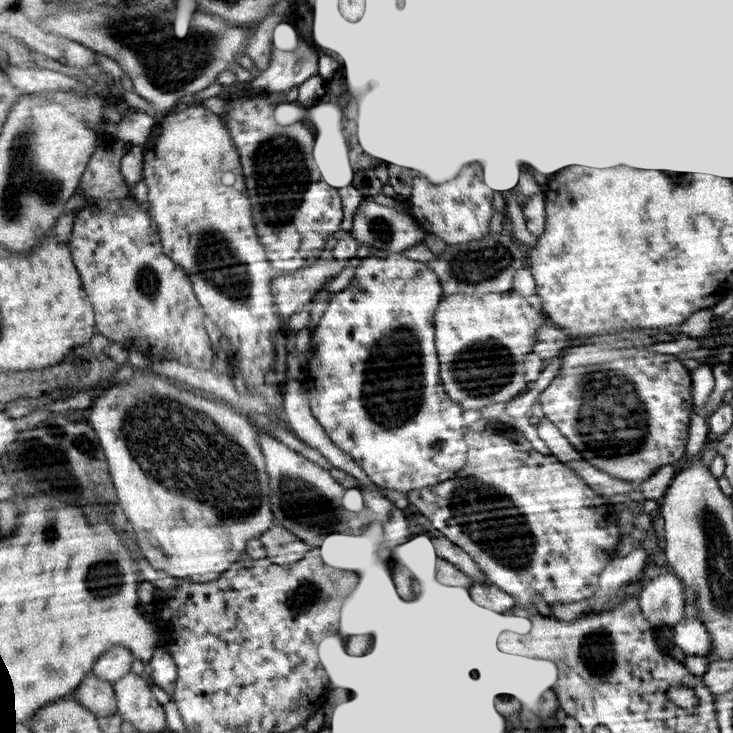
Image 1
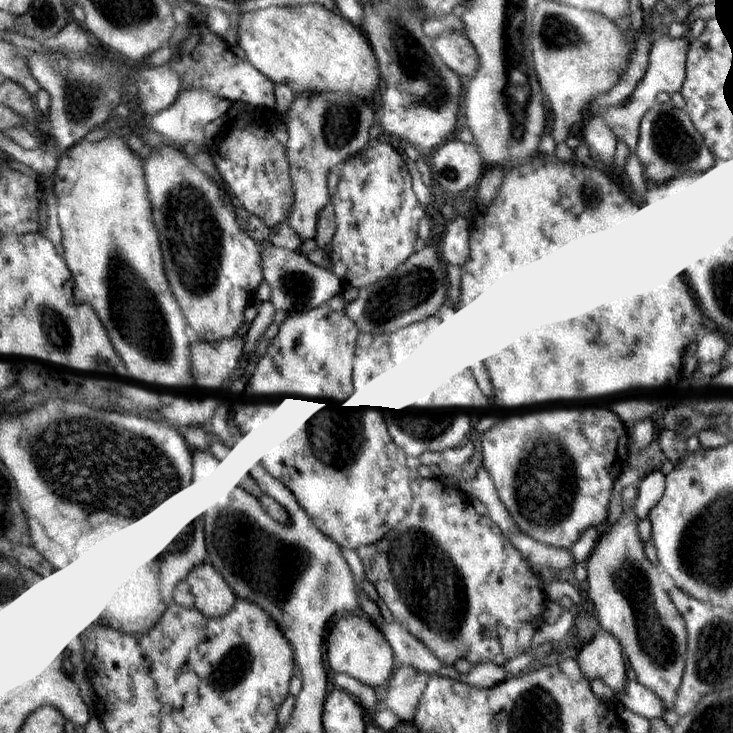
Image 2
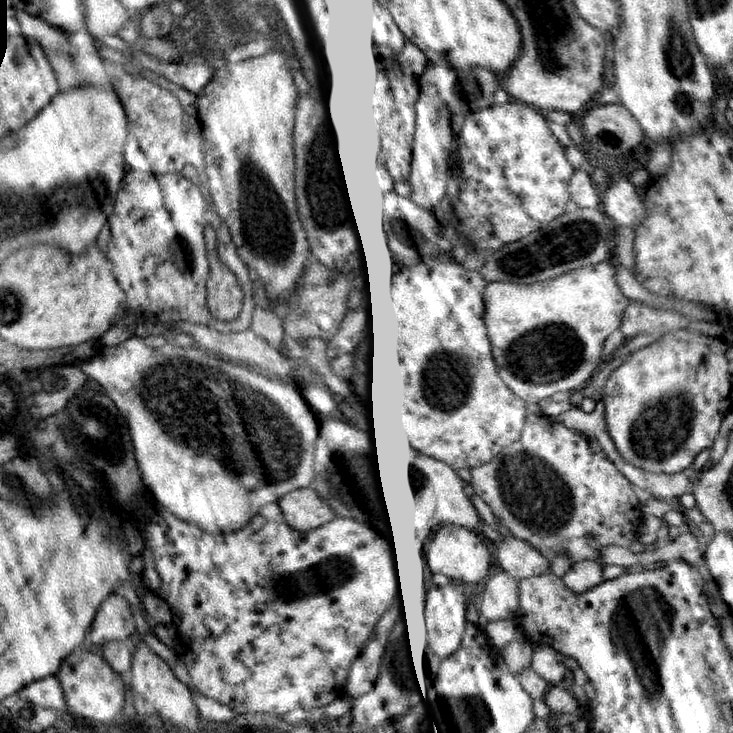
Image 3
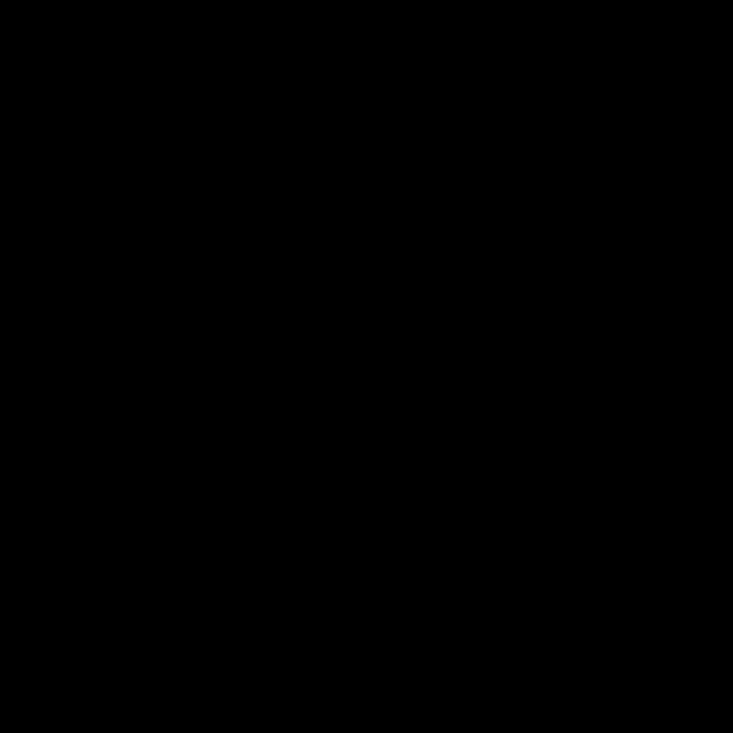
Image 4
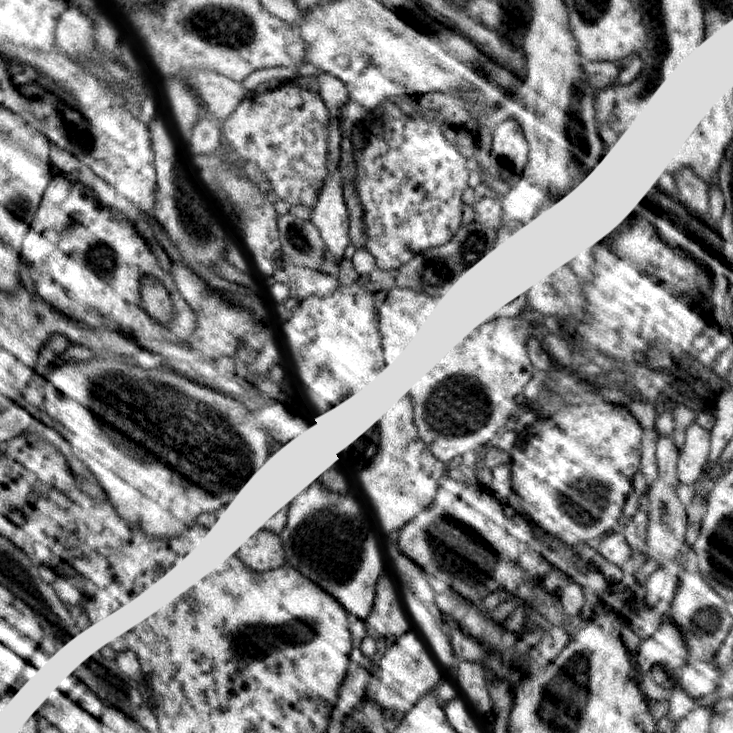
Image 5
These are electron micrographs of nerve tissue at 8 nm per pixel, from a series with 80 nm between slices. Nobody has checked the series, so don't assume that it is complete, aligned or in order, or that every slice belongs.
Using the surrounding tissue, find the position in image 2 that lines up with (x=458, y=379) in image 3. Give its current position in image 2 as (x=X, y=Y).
(x=349, y=430)

